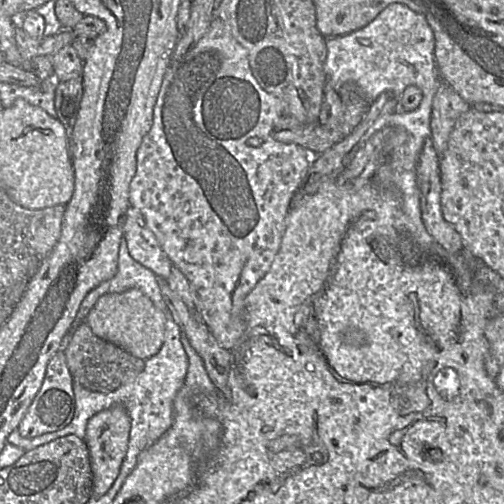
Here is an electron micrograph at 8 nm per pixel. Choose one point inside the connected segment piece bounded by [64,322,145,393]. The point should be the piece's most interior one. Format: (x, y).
(100, 366)

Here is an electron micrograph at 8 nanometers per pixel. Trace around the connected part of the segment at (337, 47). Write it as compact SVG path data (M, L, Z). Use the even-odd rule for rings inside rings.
M404 4L388 5L365 27L351 33L326 37L327 57L324 62L325 84L334 89L348 83L367 103L376 100L382 94L399 97L408 86L416 86L423 94L429 90L434 73L438 73L434 57L434 34L425 17L414 12Z

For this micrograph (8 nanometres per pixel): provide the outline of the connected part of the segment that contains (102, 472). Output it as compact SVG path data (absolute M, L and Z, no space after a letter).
M116 405L91 417L87 423L84 440L89 449L93 484L91 496L99 498L114 484L128 450L131 419L123 405Z

